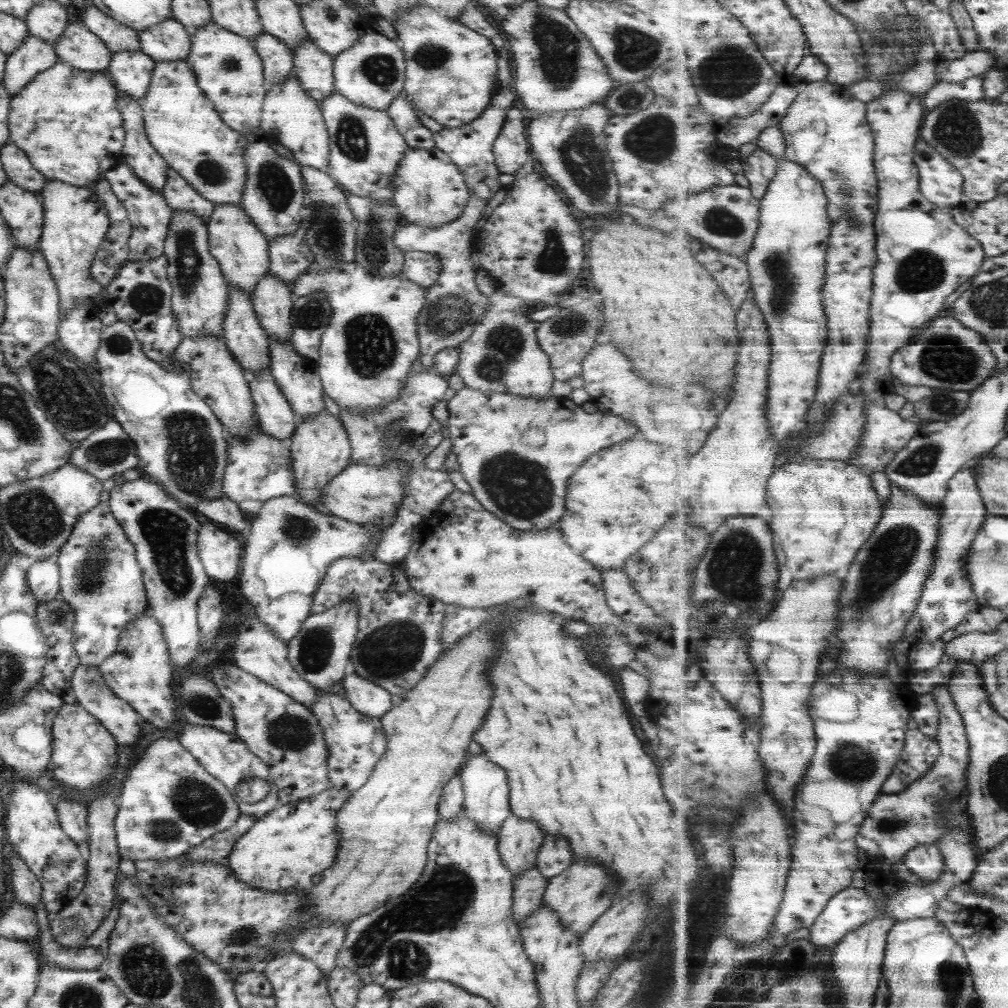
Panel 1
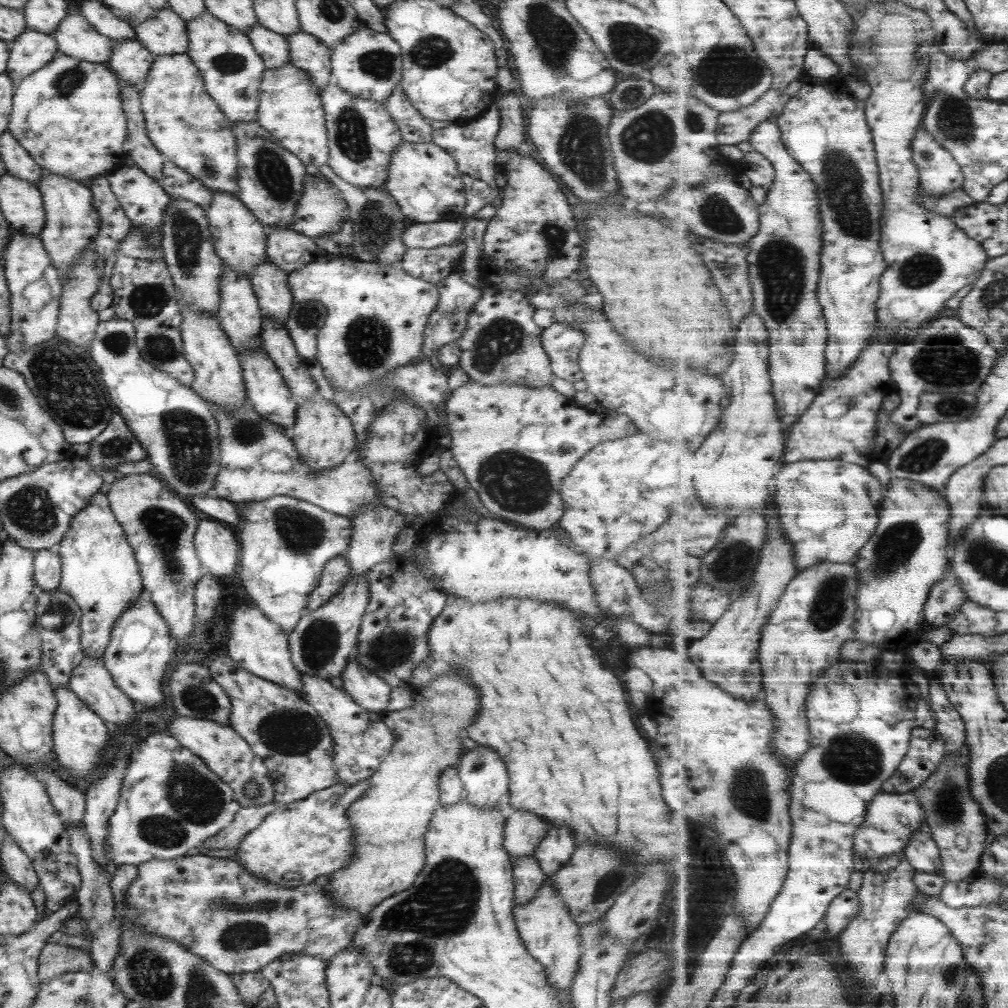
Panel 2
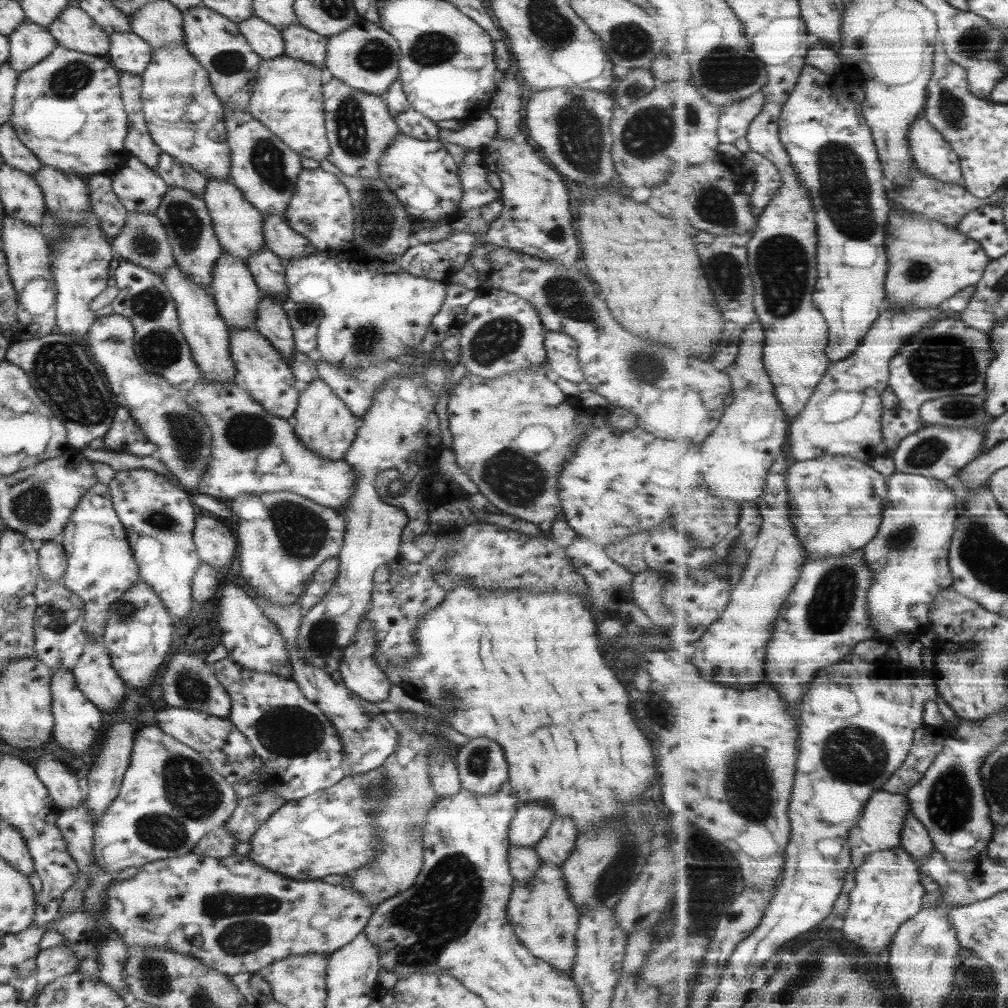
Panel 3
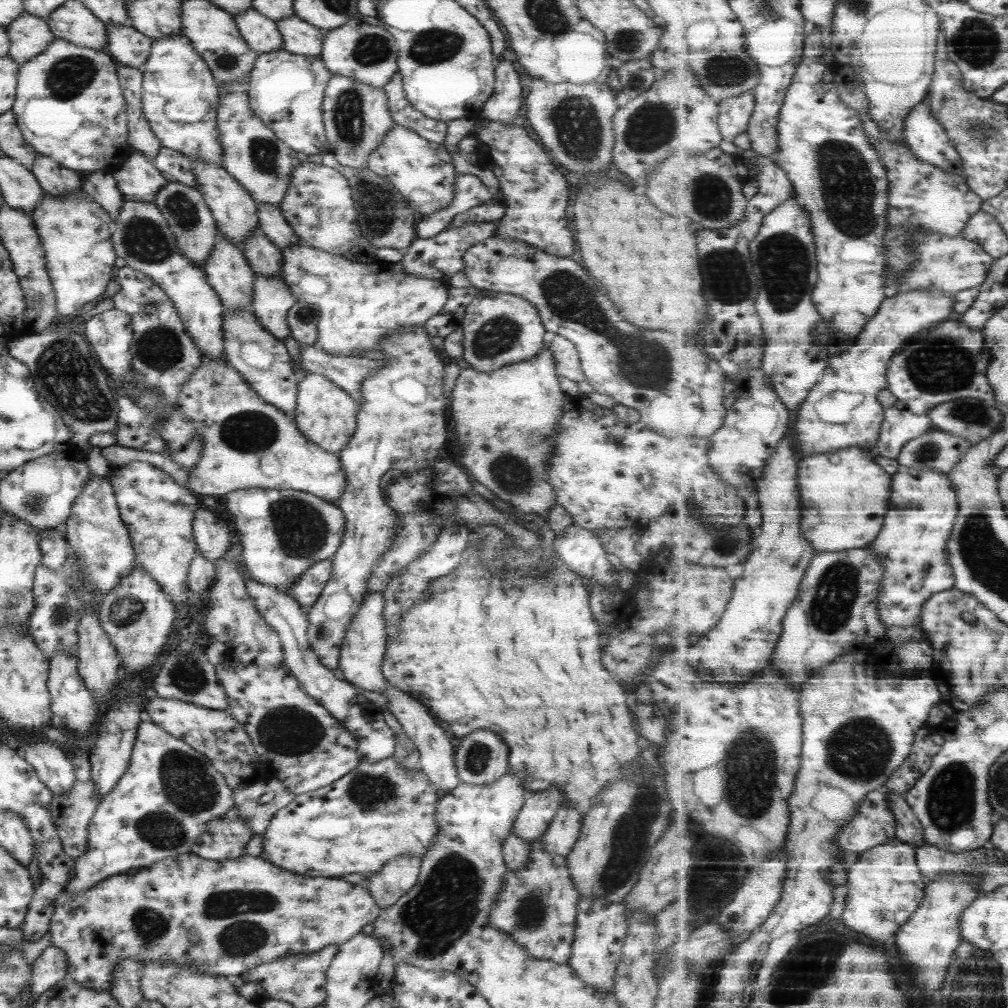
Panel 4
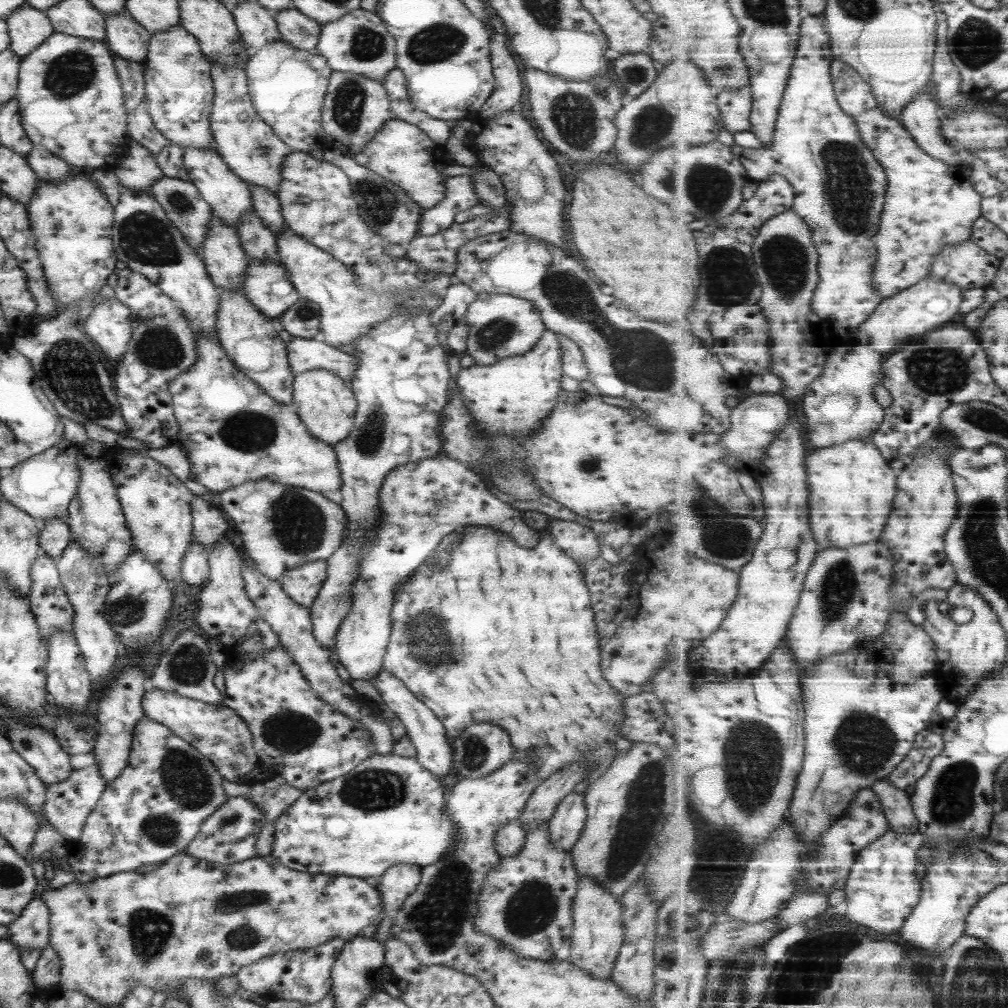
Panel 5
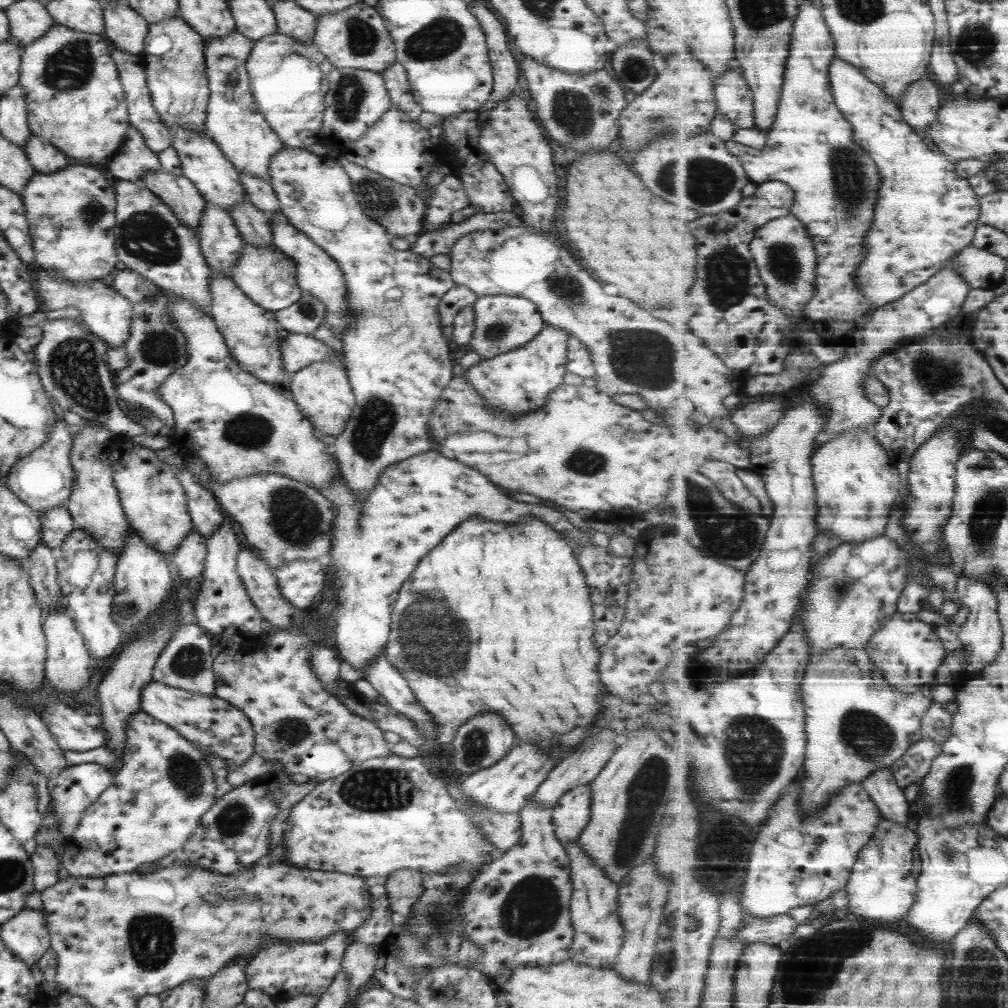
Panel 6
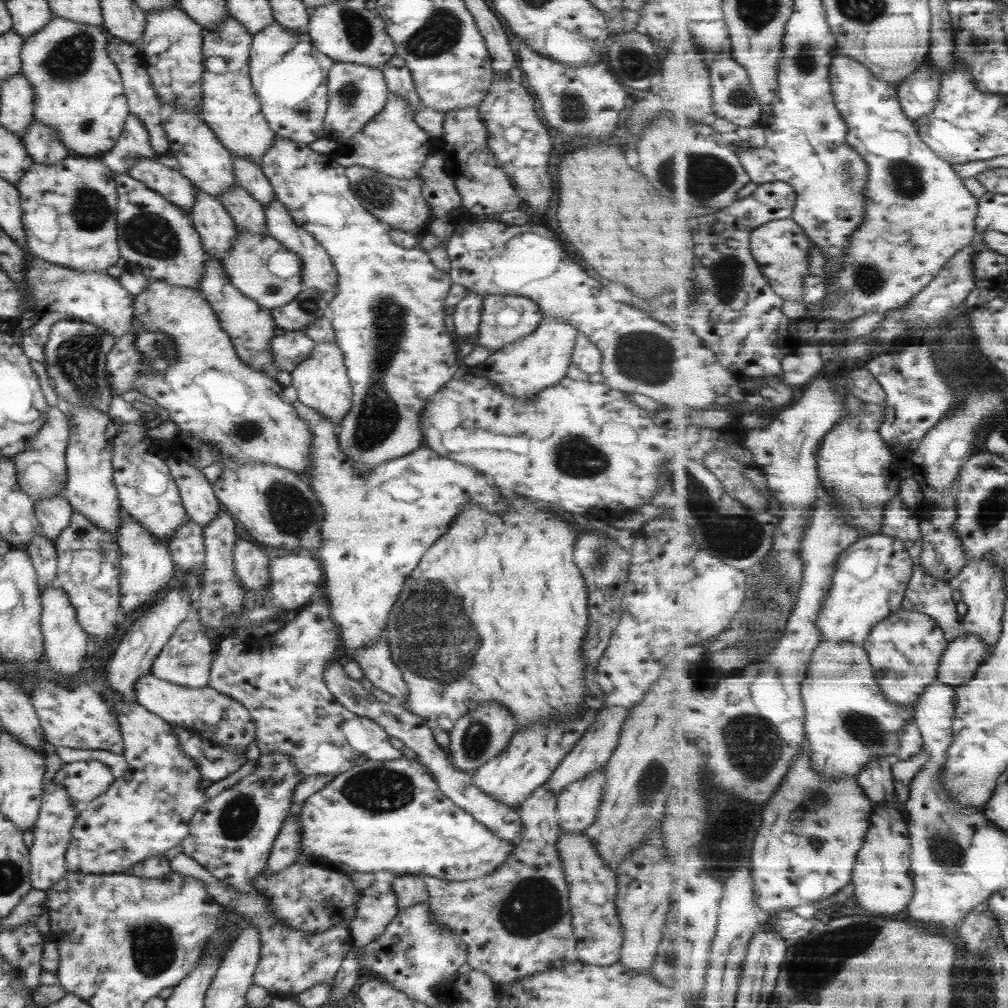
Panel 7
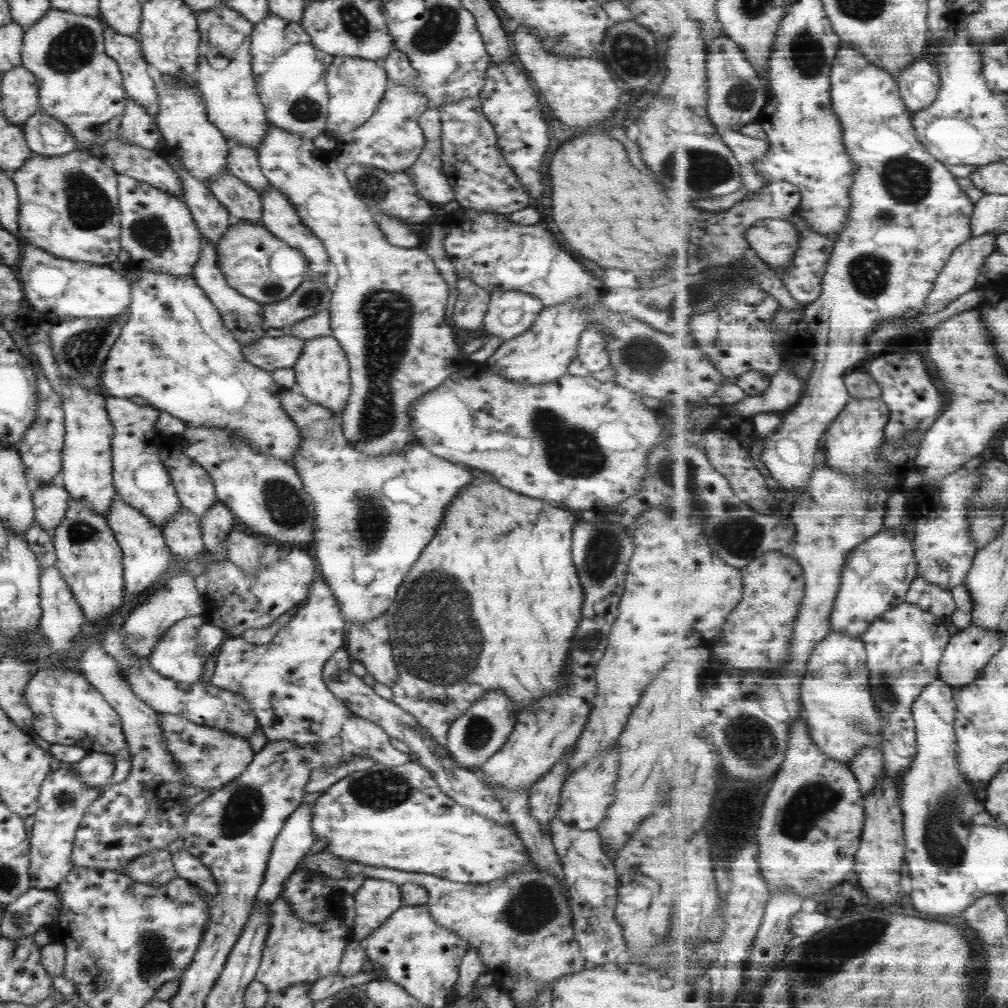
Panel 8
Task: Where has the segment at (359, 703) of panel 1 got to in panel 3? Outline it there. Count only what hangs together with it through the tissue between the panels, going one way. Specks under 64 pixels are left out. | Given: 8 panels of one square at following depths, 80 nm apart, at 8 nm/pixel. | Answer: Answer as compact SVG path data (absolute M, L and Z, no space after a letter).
M364 615L361 618L358 630L344 647L340 658L338 670L342 678L341 685L363 700L381 702L387 698L390 682L372 657L376 647L376 634L370 620Z

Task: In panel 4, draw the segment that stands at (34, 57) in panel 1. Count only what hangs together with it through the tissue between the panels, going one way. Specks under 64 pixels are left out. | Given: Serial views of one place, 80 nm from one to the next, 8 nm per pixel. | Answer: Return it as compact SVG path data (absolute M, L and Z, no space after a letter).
M25 12L5 26L8 38L8 55L18 65L39 55L54 39L43 19Z

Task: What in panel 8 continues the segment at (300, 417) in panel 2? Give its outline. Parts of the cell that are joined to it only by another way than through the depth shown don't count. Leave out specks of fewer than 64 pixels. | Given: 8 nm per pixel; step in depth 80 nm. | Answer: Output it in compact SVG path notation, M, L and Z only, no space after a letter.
M331 335L305 339L301 354L297 357L292 366L294 372L294 383L299 386L301 396L304 396L309 402L318 404L331 412L340 412L347 402L350 393L350 384L348 379L348 362L343 349Z

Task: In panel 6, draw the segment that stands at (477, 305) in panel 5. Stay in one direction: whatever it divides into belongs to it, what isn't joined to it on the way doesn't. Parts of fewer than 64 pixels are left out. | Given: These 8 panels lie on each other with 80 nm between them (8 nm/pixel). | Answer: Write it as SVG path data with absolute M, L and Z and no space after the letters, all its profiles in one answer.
M483 295L476 297L472 303L473 334L467 346L480 356L480 360L487 360L497 354L504 354L519 348L529 342L544 326L540 312L536 305L525 297L507 295Z

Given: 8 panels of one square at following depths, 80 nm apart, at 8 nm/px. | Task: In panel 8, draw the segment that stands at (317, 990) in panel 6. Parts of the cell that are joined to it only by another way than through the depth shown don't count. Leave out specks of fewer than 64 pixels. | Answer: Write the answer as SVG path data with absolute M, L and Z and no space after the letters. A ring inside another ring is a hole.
M183 847L170 855L172 867L177 877L193 883L195 887L204 890L209 897L216 896L216 882L205 865L199 862L198 857L193 856ZM281 898L272 900L269 909L270 927L254 977L268 993L281 992L291 985L311 984L338 972L341 954L351 939L351 930L340 916L326 916L322 922L310 924L294 916L290 904Z

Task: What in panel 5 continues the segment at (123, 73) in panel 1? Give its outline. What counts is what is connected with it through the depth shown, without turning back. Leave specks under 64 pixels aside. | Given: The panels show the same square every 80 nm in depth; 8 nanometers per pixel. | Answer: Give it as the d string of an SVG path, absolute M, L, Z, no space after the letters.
M125 10L104 16L104 42L113 57L141 63L147 53L150 34Z

